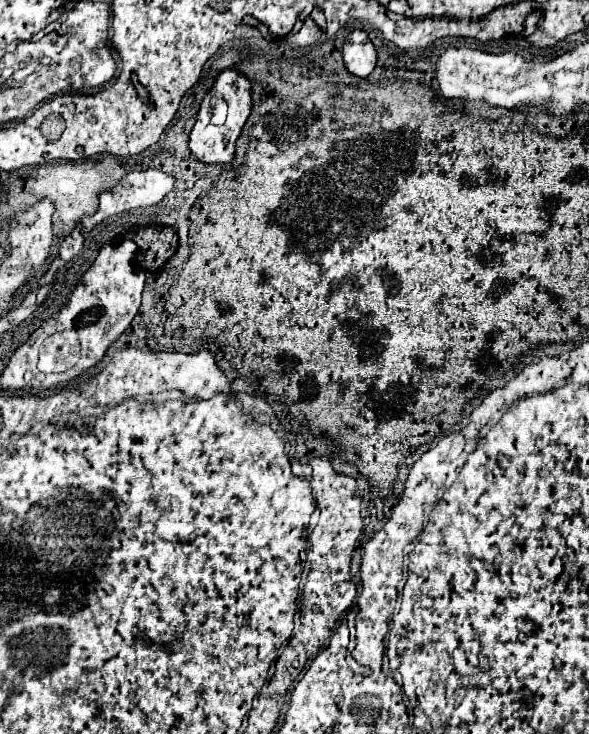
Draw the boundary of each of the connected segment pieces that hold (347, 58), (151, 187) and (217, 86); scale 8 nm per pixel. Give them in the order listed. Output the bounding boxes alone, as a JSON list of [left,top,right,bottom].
[[344,29,376,77],[80,169,176,227],[190,69,252,163]]

